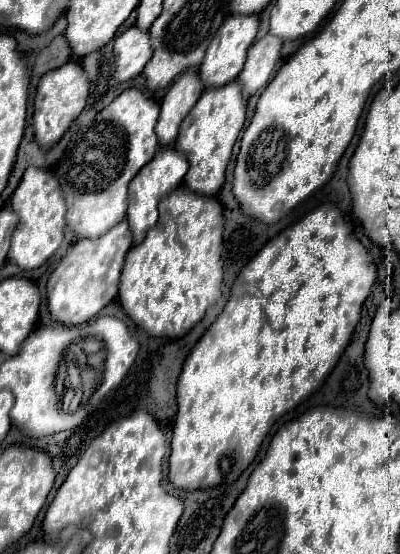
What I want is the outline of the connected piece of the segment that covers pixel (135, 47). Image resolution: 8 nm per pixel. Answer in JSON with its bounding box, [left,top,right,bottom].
[115,26,153,82]

